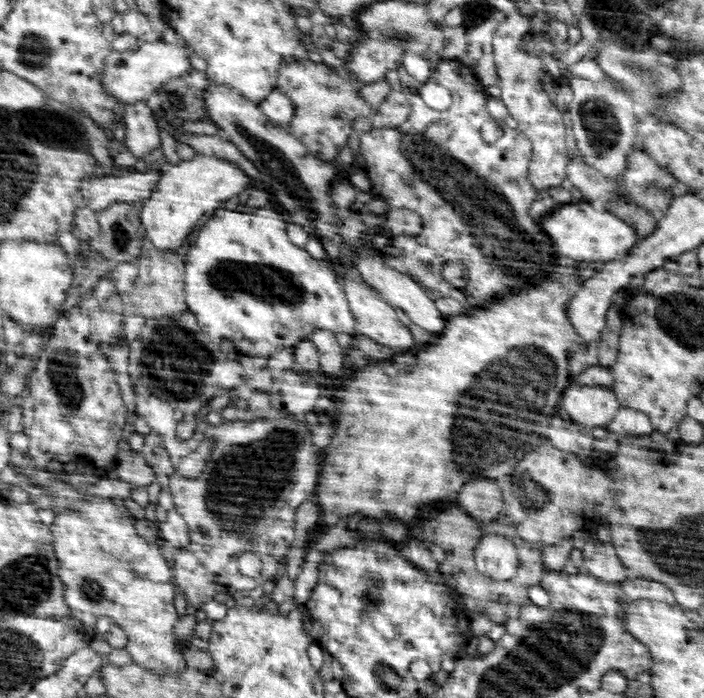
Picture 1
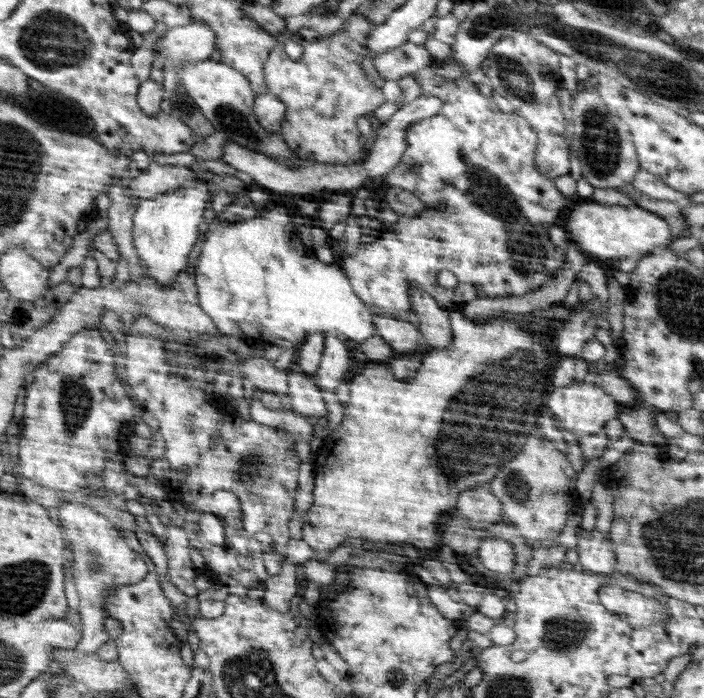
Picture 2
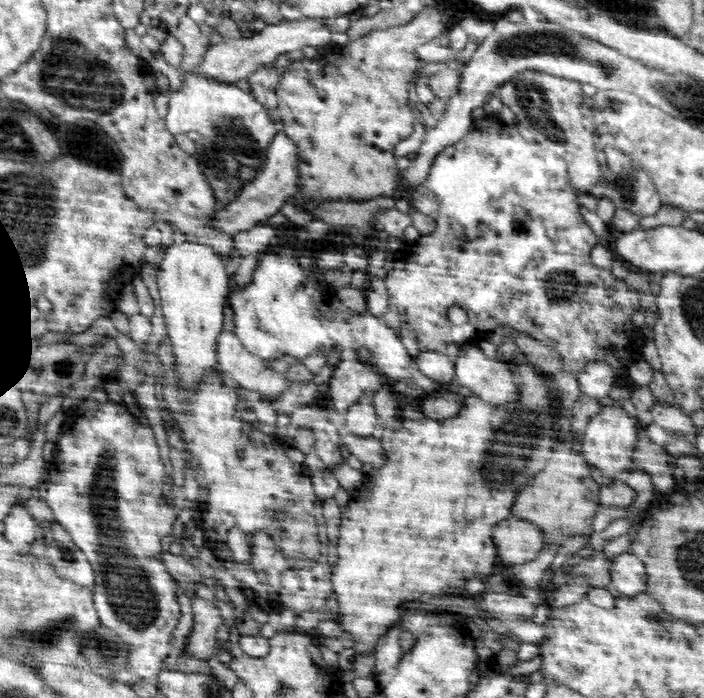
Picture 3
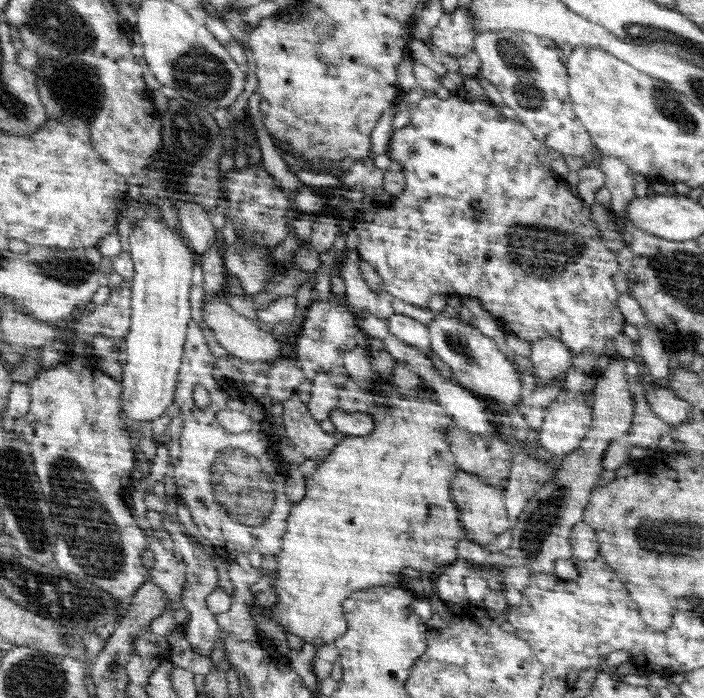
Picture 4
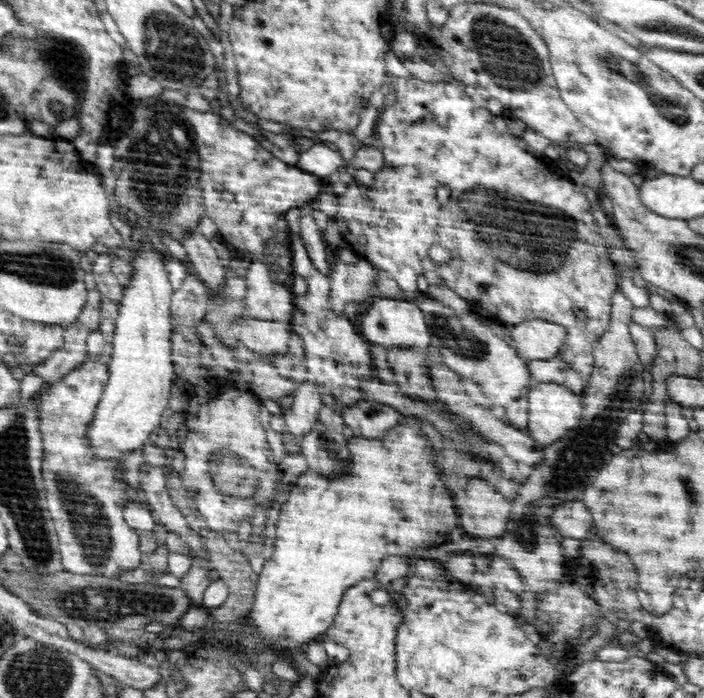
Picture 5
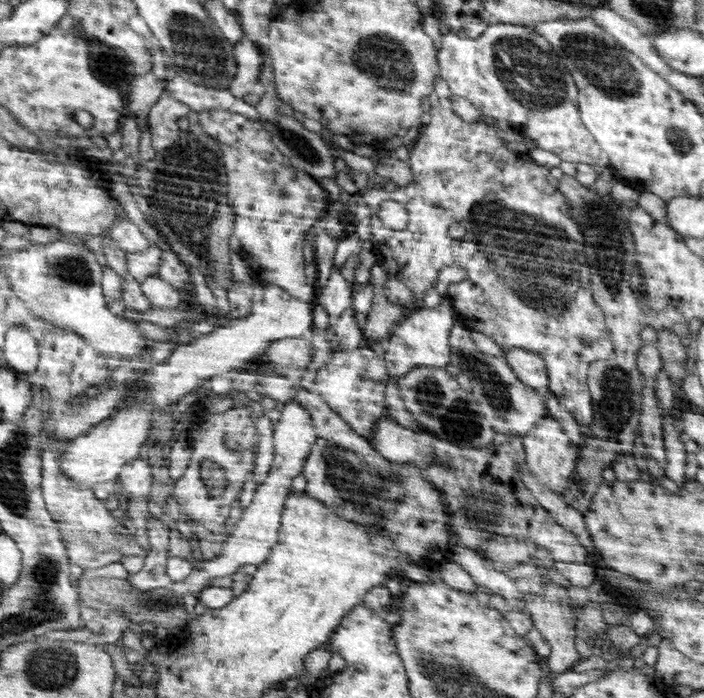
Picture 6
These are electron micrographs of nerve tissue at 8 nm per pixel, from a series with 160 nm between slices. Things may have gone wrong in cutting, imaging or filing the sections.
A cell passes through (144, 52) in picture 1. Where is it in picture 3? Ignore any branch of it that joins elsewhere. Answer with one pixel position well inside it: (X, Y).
(231, 61)

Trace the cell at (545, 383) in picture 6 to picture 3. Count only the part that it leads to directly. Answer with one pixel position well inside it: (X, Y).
(595, 381)

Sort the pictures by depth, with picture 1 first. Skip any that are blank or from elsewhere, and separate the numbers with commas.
1, 2, 3, 4, 5, 6

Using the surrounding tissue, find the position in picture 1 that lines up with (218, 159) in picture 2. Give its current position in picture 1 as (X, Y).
(215, 158)

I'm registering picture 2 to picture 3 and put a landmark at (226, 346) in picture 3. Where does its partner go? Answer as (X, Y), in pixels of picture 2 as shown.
(196, 307)

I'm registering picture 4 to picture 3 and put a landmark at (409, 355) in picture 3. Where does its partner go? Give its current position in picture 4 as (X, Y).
(377, 317)

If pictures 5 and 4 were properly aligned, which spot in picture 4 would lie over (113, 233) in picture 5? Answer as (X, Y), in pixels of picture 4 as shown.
(131, 238)

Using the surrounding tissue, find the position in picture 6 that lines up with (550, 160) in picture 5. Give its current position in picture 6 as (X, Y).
(564, 182)

